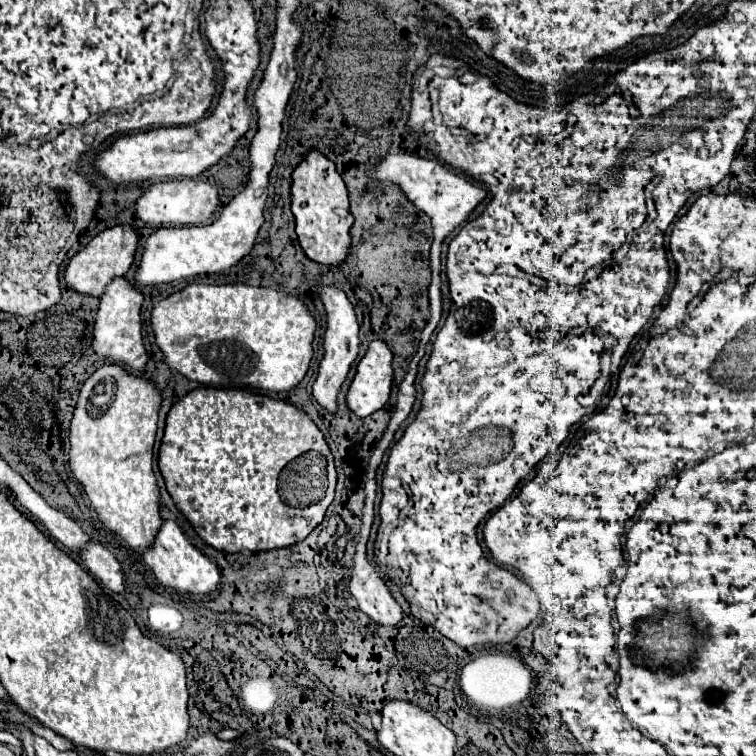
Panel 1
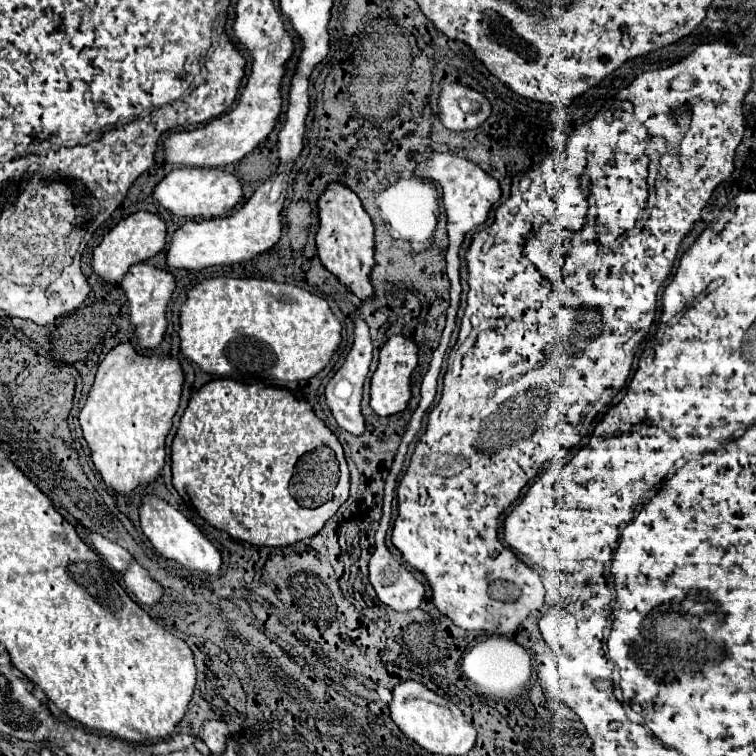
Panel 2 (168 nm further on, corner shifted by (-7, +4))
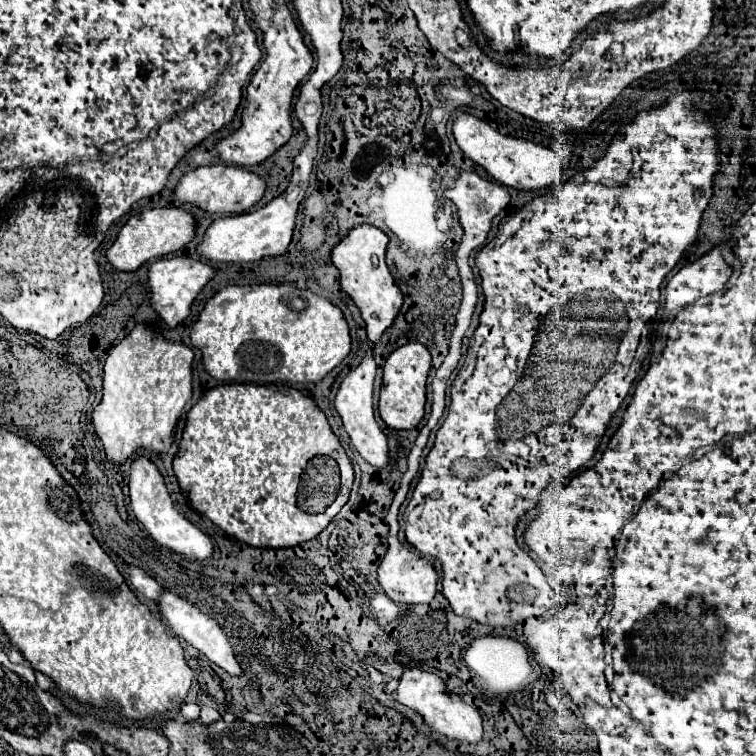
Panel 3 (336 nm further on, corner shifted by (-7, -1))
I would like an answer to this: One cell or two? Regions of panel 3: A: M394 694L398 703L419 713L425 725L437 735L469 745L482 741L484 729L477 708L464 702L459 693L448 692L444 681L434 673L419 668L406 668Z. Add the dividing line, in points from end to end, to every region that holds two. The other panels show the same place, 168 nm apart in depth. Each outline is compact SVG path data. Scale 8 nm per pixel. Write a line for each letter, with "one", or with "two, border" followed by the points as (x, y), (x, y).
A: one

